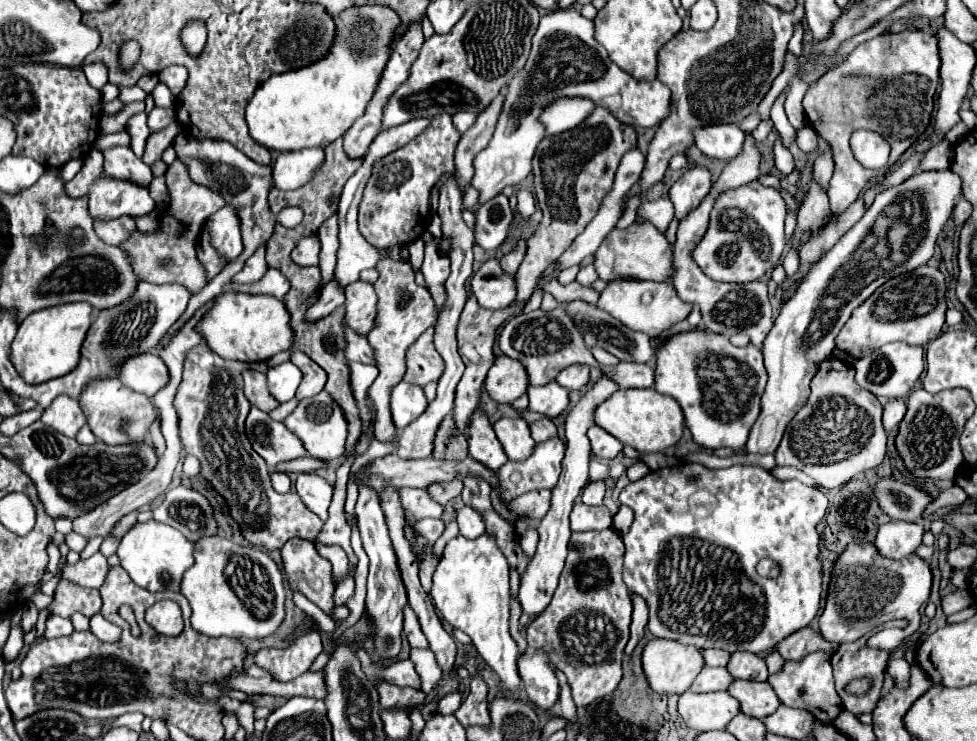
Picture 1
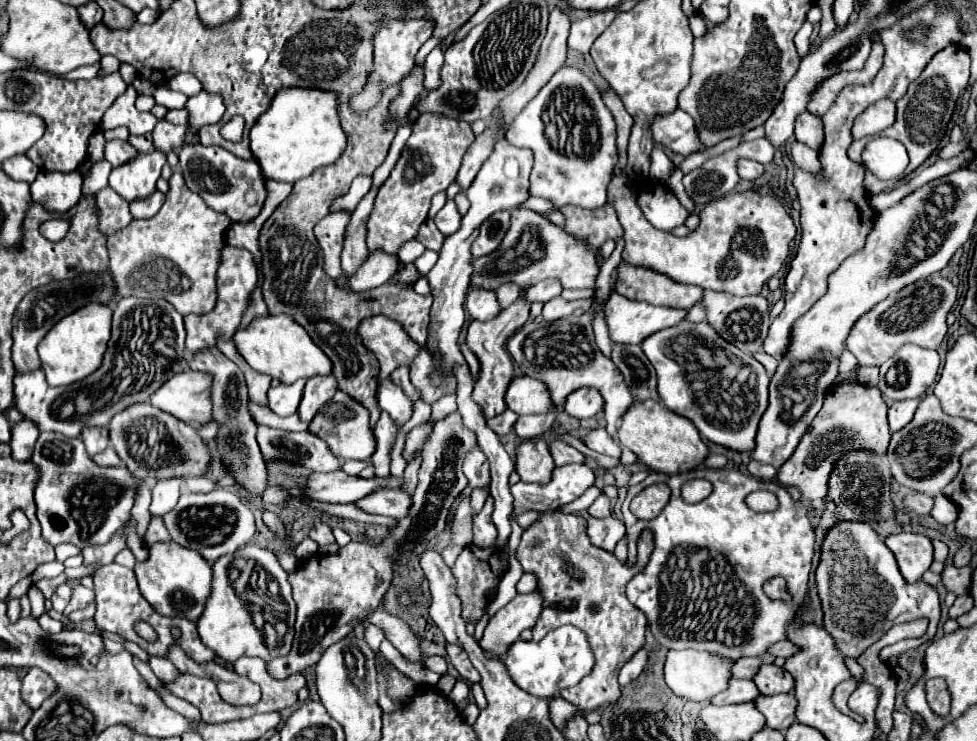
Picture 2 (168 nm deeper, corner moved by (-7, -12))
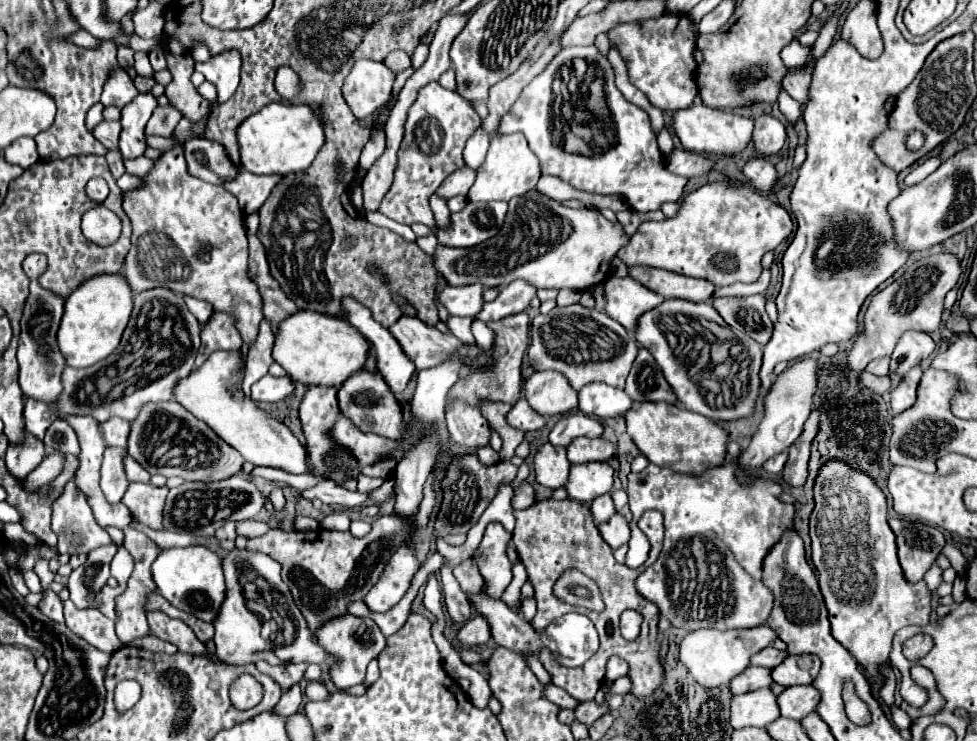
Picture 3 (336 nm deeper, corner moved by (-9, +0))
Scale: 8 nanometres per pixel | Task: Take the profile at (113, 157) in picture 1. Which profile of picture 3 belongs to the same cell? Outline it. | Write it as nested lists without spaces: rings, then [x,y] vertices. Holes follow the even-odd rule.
[[[100,122],[92,136],[96,140],[100,140],[108,150],[118,150],[118,138],[120,138],[120,132],[122,132],[122,126],[118,122]]]

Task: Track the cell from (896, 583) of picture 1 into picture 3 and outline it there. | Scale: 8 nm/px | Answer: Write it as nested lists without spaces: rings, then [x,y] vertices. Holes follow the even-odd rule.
[[[826,464],[818,474],[814,486],[816,506],[810,514],[810,538],[812,538],[812,562],[818,572],[818,584],[830,614],[834,638],[880,682],[880,664],[888,662],[892,636],[908,624],[926,626],[930,618],[932,594],[926,582],[908,582],[896,556],[896,536],[888,526],[886,496],[862,472],[854,472],[844,464]]]

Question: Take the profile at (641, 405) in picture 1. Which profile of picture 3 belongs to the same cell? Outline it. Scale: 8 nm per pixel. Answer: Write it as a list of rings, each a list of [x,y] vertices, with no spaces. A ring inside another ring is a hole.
[[[642,402],[624,414],[628,434],[638,450],[656,466],[680,472],[704,472],[726,460],[728,434],[710,418],[666,402]]]

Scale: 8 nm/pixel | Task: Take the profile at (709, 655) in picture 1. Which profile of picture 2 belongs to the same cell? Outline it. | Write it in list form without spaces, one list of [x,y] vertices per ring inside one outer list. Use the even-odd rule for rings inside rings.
[[[740,658],[736,660],[732,674],[734,678],[754,678],[754,674],[760,670],[762,658]]]

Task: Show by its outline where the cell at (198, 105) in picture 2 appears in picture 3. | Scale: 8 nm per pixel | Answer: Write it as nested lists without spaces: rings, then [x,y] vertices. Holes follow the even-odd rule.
[[[230,50],[218,56],[212,56],[208,62],[196,64],[196,70],[206,76],[210,84],[216,86],[216,100],[224,104],[238,88],[240,82],[240,54]]]

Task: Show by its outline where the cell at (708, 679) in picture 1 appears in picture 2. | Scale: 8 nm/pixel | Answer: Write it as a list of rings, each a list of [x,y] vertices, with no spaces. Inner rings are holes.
[[[732,678],[730,680],[730,686],[716,694],[712,698],[712,704],[716,706],[724,706],[724,704],[742,704],[742,702],[752,702],[756,700],[756,696],[760,696],[756,684],[752,680],[738,680],[738,678]]]

